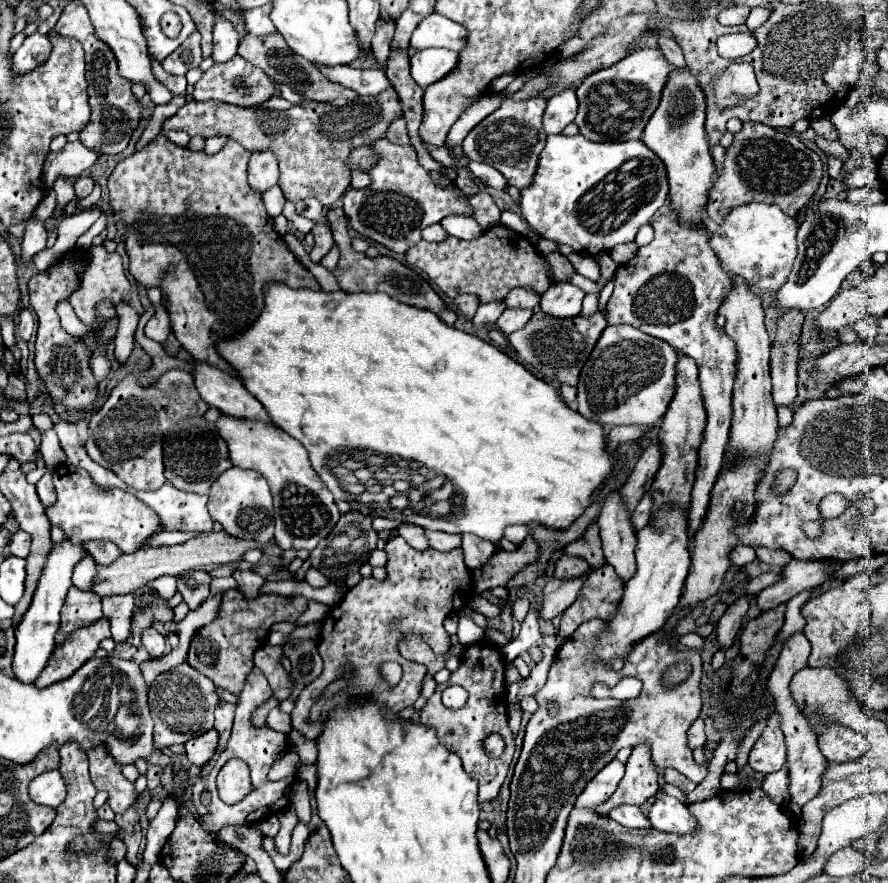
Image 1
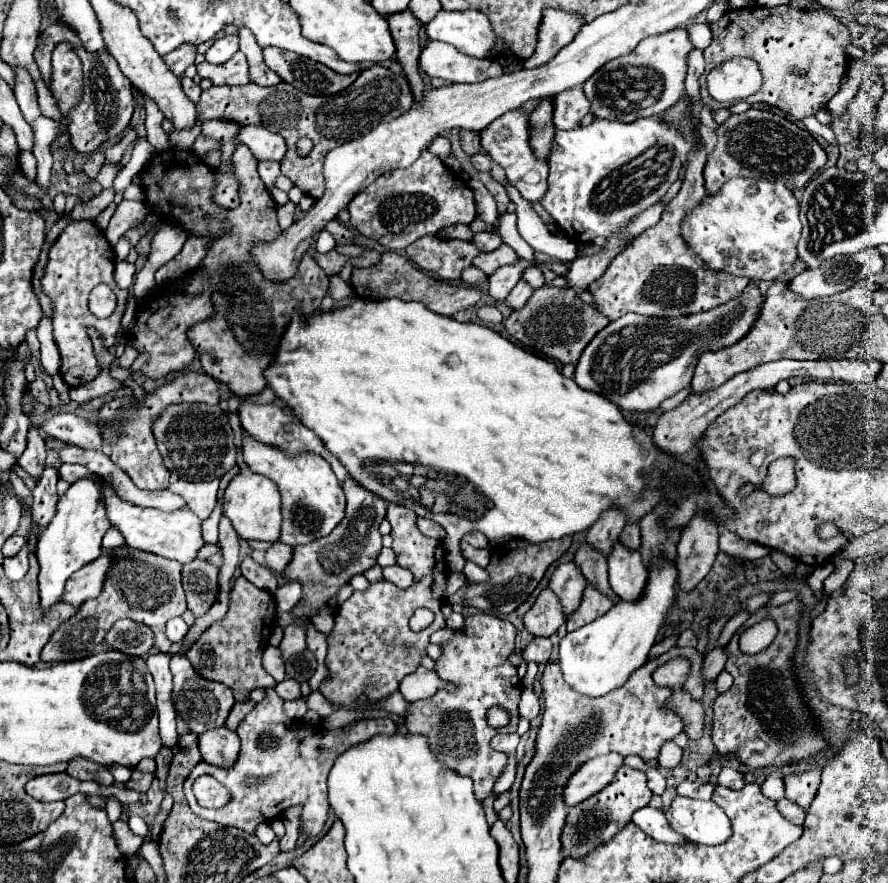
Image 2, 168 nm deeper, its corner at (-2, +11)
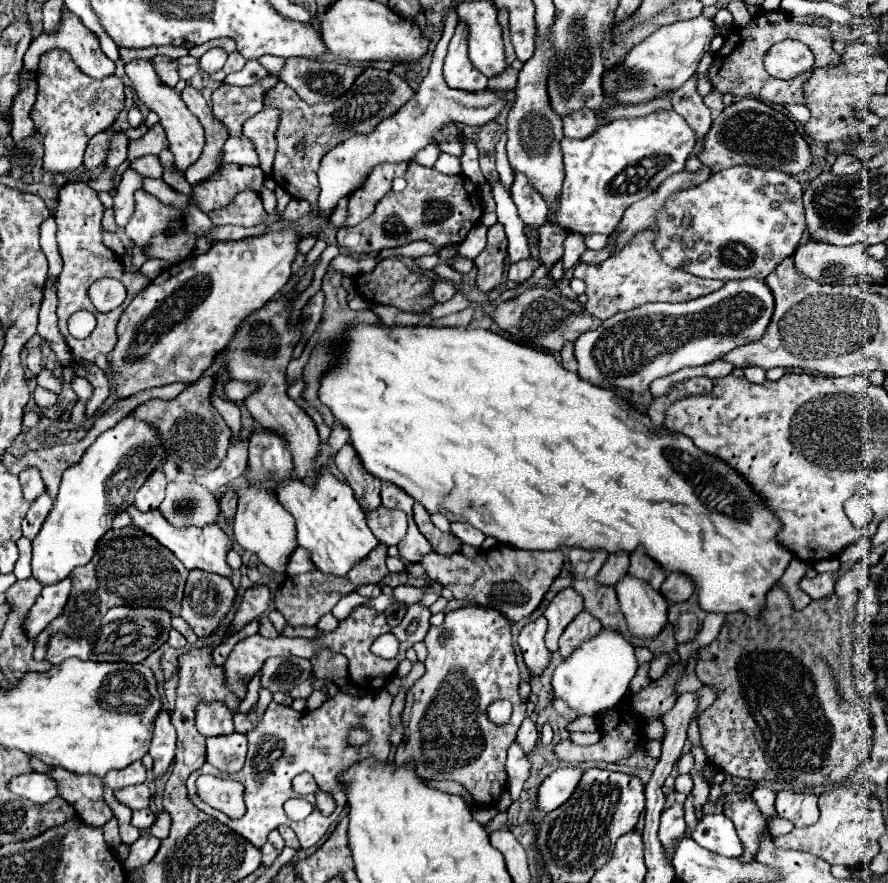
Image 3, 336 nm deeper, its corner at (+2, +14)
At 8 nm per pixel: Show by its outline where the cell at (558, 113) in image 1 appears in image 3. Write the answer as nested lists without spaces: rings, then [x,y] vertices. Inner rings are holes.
[[[582,108],[582,110],[566,116],[562,122],[564,122],[564,136],[576,138],[576,140],[588,138],[588,134],[596,132],[596,126],[598,126],[596,112],[588,110],[588,108]]]

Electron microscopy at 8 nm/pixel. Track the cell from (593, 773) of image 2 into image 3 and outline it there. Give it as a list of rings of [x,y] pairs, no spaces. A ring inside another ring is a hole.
[[[560,768],[554,770],[550,776],[546,776],[544,782],[538,786],[536,810],[540,812],[540,816],[562,806],[562,802],[566,802],[572,796],[576,784],[580,782],[580,776],[582,770],[578,768]]]

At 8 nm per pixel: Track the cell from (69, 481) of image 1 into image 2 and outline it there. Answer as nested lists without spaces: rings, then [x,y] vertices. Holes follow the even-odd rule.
[[[60,465],[60,479],[68,481],[68,483],[74,483],[82,477],[94,477],[94,481],[100,485],[100,491],[104,495],[104,505],[106,505],[106,511],[108,511],[108,521],[112,527],[116,527],[126,543],[132,547],[132,549],[142,549],[142,551],[150,551],[150,553],[156,553],[156,555],[162,555],[162,557],[168,557],[168,559],[176,559],[180,563],[190,563],[194,557],[196,557],[196,551],[204,545],[204,539],[202,539],[202,533],[200,533],[200,519],[188,509],[176,509],[172,513],[168,511],[160,511],[160,509],[154,509],[154,507],[136,507],[136,505],[130,505],[126,501],[122,501],[114,489],[110,487],[108,481],[104,481],[100,475],[96,473],[90,473],[84,465]]]

